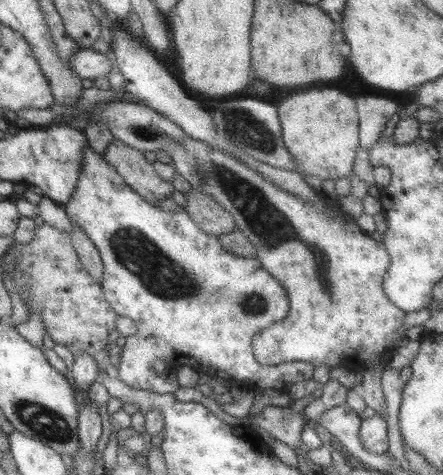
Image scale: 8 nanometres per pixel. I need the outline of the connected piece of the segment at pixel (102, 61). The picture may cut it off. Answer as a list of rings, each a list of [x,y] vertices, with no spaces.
[[[80,49],[70,56],[69,64],[80,78],[96,78],[108,76],[113,68],[111,56],[106,56],[94,49]]]

